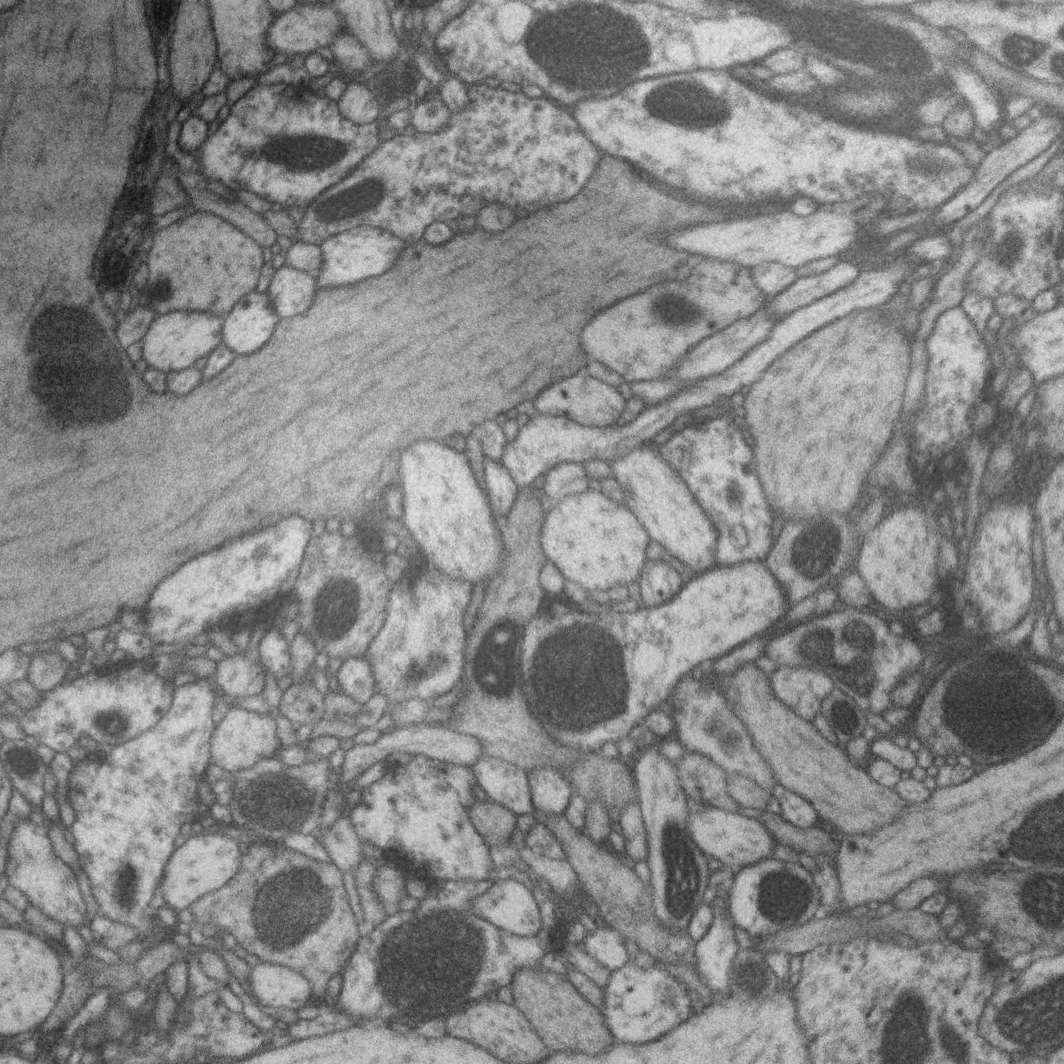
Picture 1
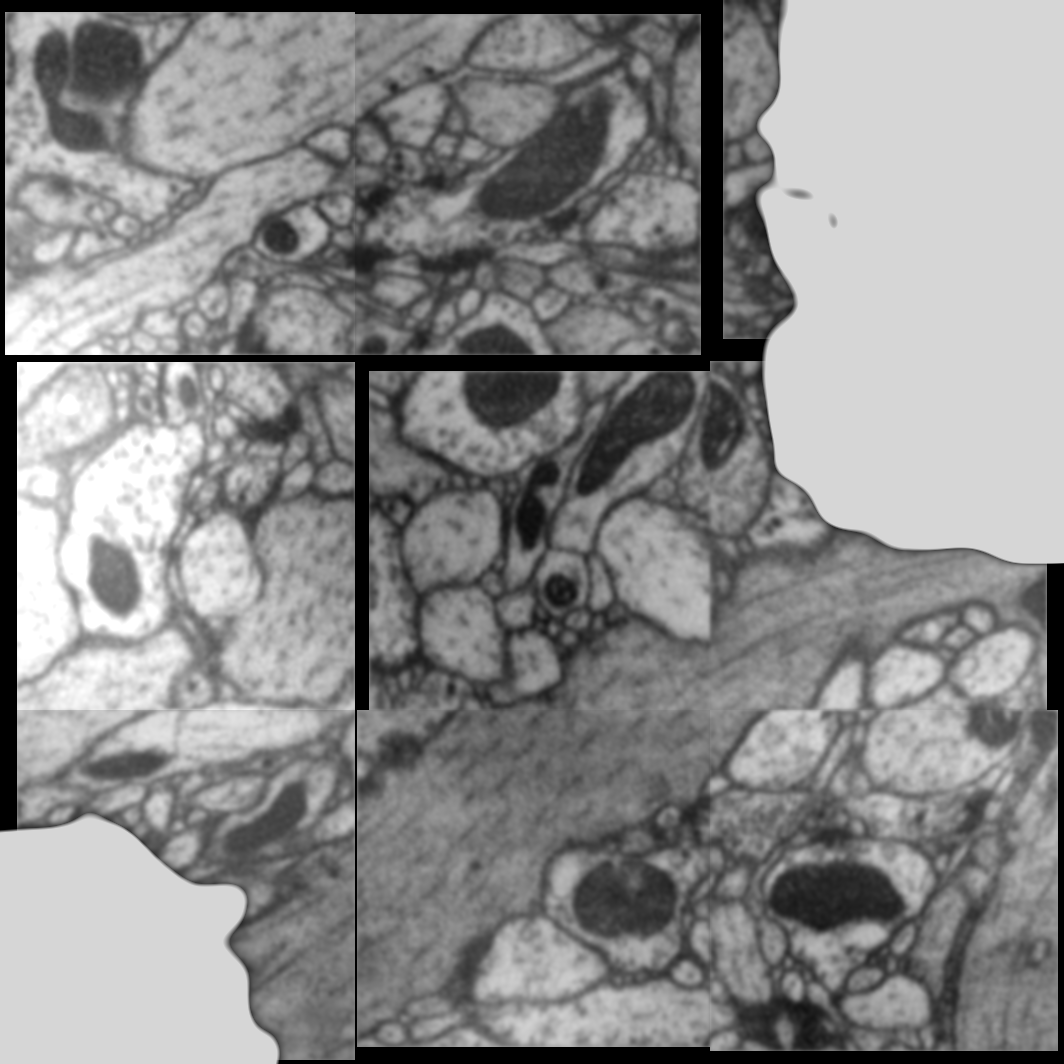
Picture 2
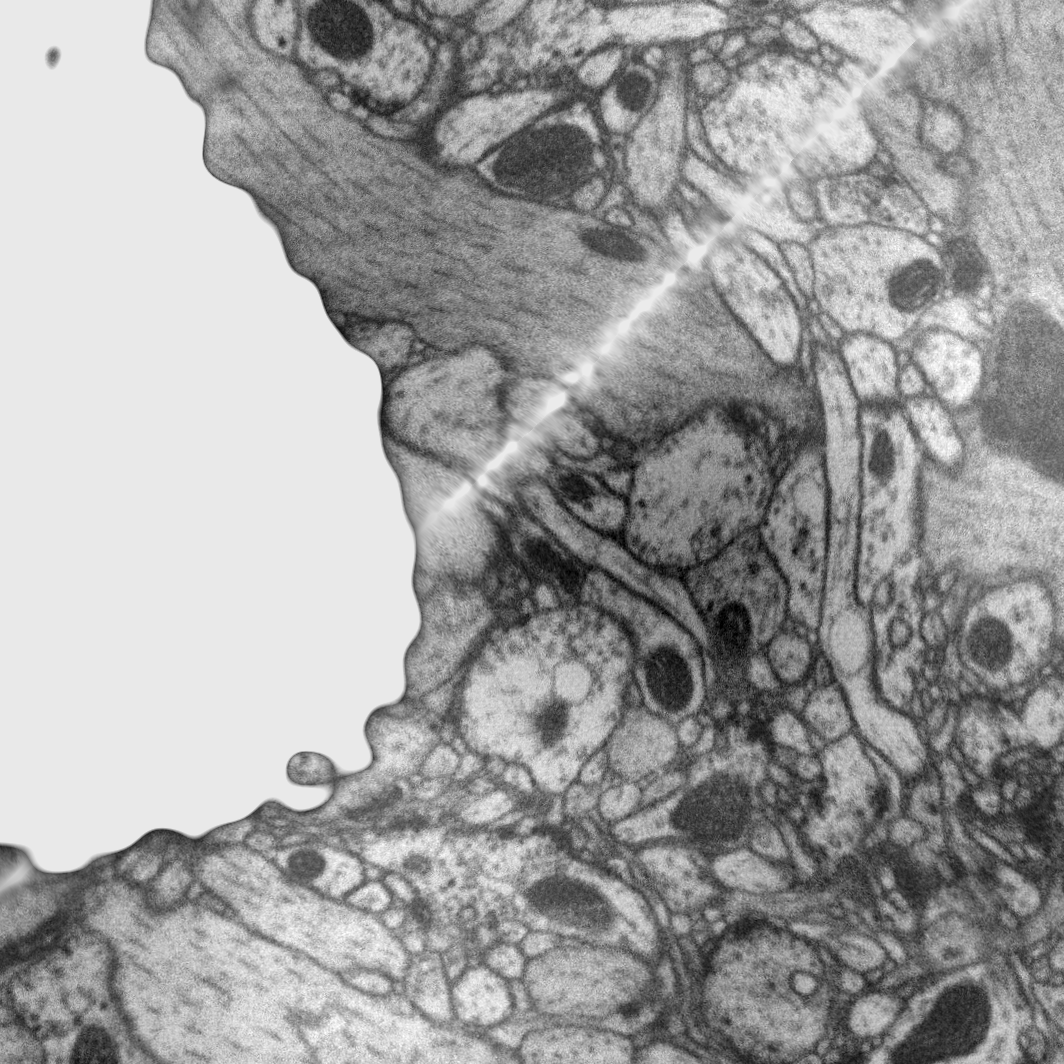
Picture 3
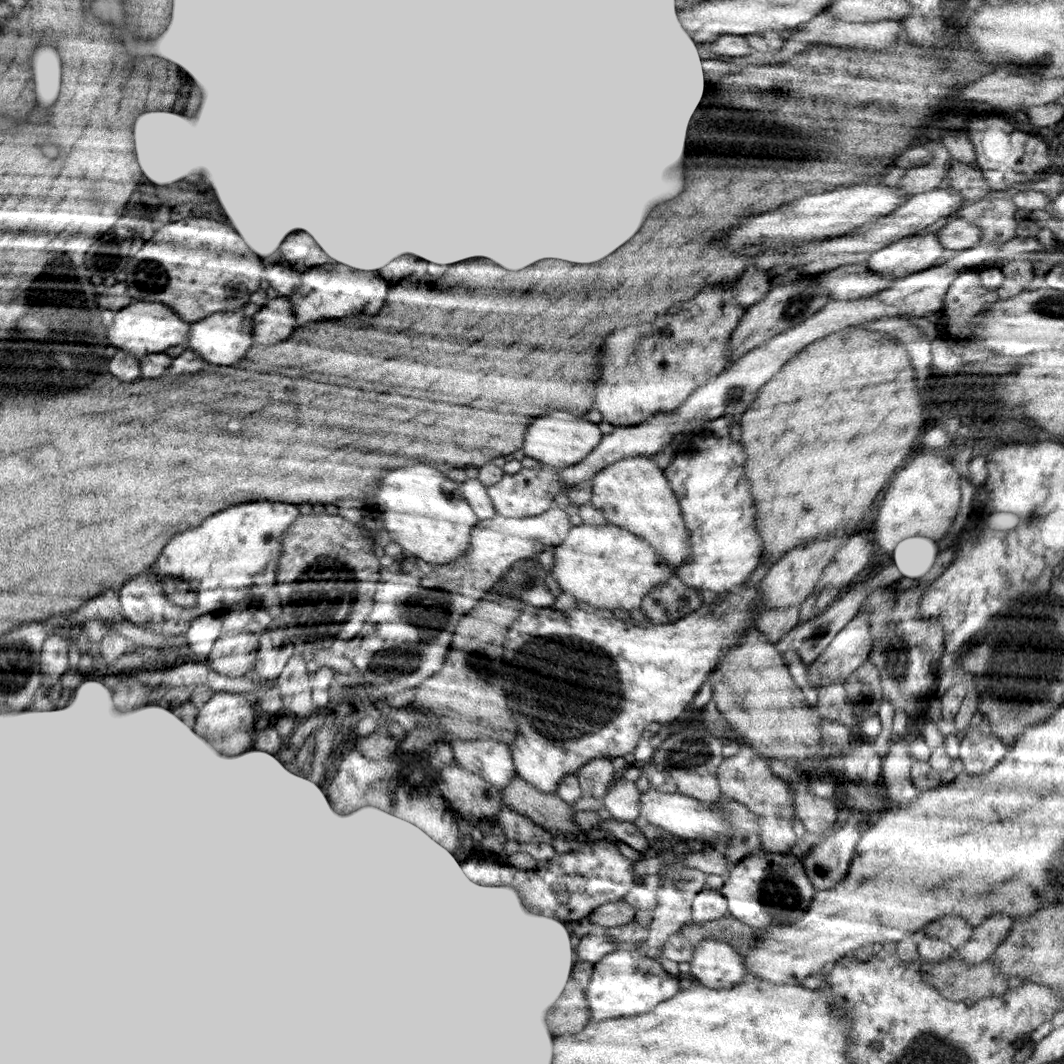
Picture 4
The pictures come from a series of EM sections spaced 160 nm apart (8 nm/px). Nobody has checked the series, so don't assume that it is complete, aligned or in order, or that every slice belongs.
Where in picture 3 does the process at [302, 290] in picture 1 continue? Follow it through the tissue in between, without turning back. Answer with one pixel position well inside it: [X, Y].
[846, 637]

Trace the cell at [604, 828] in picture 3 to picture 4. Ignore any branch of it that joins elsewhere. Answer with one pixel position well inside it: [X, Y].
[554, 815]

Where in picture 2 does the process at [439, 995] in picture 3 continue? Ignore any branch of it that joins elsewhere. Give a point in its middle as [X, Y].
[370, 146]

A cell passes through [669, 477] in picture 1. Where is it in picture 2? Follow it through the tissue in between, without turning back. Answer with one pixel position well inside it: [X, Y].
[460, 628]

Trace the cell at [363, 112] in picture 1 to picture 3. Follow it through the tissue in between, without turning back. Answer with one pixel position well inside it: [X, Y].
[706, 79]

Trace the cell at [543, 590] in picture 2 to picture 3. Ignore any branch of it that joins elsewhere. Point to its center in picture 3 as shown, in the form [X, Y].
[587, 498]

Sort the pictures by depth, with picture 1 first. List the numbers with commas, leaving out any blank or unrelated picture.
1, 4, 2, 3

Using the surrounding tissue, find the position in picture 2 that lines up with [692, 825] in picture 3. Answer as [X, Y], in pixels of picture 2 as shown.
[658, 256]

